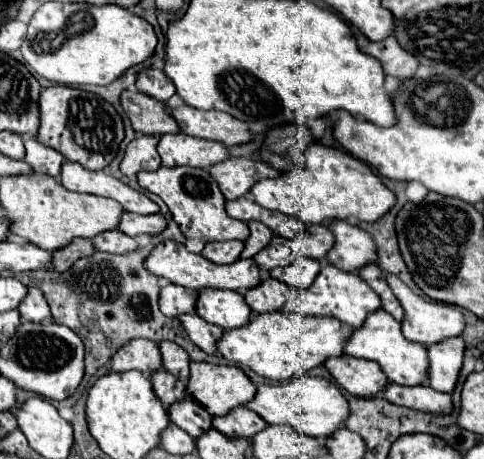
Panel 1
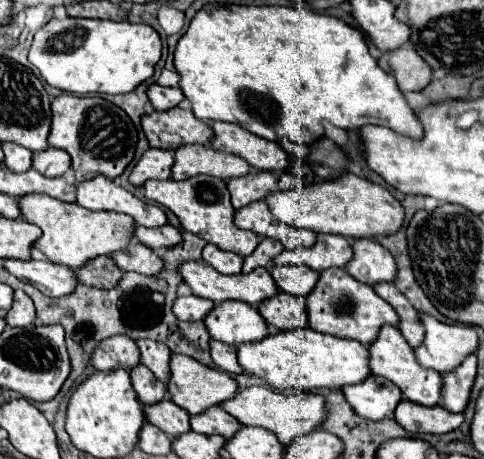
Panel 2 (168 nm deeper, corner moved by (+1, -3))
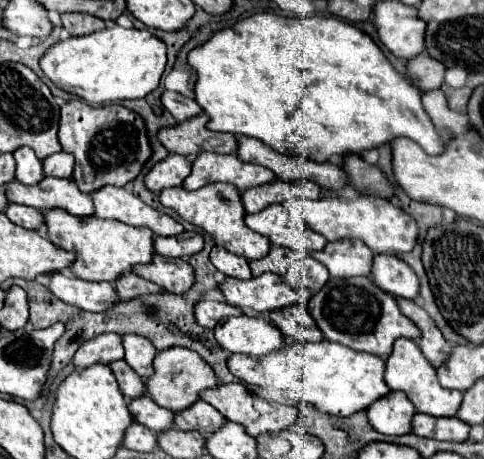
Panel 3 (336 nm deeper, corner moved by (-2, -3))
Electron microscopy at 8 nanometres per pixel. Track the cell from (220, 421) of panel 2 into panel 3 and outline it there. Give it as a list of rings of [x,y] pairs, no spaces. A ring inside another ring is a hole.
[[[197,400],[191,408],[177,412],[173,424],[179,430],[197,430],[203,436],[209,436],[213,428],[221,428],[221,424],[225,424],[225,418],[213,406],[205,404],[203,400]]]

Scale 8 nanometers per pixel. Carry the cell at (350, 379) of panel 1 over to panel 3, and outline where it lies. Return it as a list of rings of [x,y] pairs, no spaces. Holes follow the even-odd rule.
[[[391,392],[385,400],[377,400],[373,408],[369,408],[367,416],[371,426],[387,436],[403,436],[411,432],[411,420],[415,416],[415,408],[407,396],[399,392]]]

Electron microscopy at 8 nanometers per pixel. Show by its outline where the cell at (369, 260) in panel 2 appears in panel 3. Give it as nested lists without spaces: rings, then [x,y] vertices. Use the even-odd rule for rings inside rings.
[[[377,254],[373,260],[371,278],[375,284],[391,296],[397,298],[417,298],[419,294],[419,278],[417,274],[397,256],[381,256]]]

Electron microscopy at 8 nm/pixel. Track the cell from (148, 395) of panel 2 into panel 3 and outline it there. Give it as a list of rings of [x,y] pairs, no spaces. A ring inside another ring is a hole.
[[[115,360],[115,362],[109,364],[109,368],[111,368],[111,372],[115,374],[117,384],[119,384],[119,388],[121,388],[121,394],[123,394],[125,398],[131,400],[131,398],[139,398],[139,396],[145,394],[145,382],[143,382],[143,378],[139,378],[139,376],[125,364],[125,360]]]

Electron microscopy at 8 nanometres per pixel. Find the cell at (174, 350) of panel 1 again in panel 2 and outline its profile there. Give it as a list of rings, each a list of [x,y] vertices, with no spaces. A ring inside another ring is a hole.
[[[138,340],[136,342],[142,352],[142,364],[148,366],[158,380],[168,382],[170,380],[170,348],[166,348],[160,342],[154,340]]]

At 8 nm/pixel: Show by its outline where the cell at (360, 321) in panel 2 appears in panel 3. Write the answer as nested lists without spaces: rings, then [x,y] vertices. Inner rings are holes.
[[[331,278],[329,284],[325,284],[325,288],[321,288],[309,300],[307,310],[317,320],[317,326],[321,328],[325,340],[381,358],[393,352],[393,342],[397,338],[421,338],[419,328],[399,310],[397,300],[383,292],[369,278]]]

